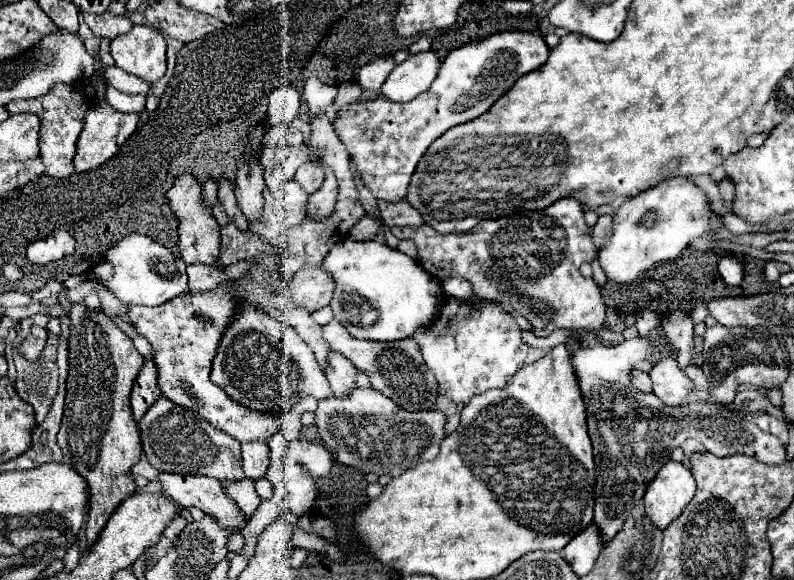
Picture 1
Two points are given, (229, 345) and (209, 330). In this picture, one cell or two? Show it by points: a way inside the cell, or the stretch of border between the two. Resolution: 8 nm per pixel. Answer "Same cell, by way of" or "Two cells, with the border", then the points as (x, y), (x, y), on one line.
Two cells, with the border (239, 299), (234, 315), (224, 330), (222, 339), (218, 344), (210, 372), (210, 380), (233, 400)

